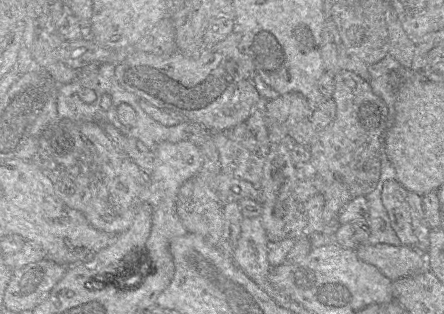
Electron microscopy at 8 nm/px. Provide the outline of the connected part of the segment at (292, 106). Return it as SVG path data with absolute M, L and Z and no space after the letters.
M254 77L255 86L261 97L260 105L266 108L266 125L270 145L278 145L289 136L290 129L296 124L310 120L312 109L308 100L298 93L280 95L266 85L259 77Z

